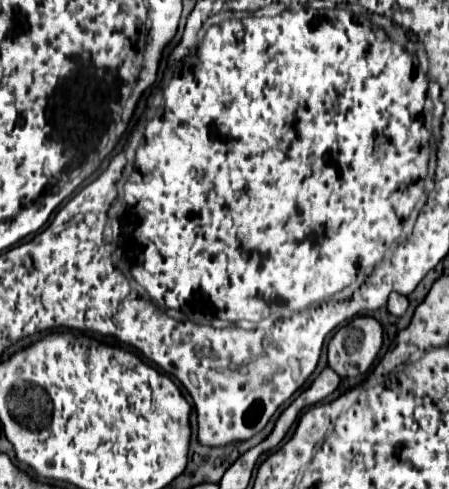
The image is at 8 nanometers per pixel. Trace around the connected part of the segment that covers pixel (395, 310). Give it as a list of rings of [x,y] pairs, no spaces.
[[[391,292],[389,302],[387,302],[387,308],[389,308],[391,314],[395,314],[395,316],[403,316],[405,310],[407,310],[407,306],[409,306],[409,304],[407,304],[407,296],[397,294],[397,292]]]

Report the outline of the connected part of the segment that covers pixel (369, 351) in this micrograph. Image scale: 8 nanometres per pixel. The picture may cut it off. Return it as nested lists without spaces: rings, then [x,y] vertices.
[[[357,316],[329,342],[329,366],[341,376],[365,374],[383,344],[383,328],[373,316]]]

